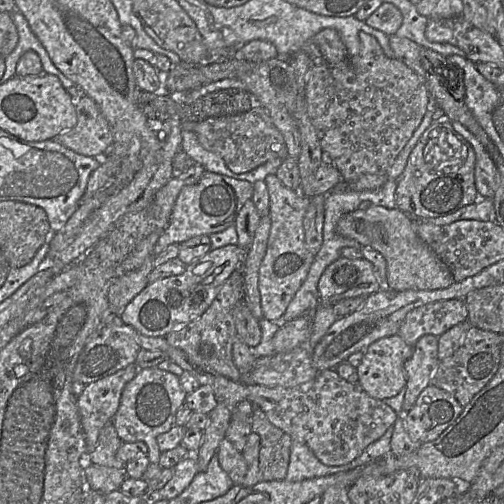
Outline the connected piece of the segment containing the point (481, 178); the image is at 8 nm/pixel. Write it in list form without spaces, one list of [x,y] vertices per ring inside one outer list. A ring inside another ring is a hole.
[[[453,124],[455,130],[473,147],[475,161],[475,184],[481,198],[491,199],[498,187],[496,165],[480,140],[461,124]]]

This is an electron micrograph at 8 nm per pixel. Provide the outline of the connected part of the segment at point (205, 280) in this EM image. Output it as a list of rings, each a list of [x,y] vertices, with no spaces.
[[[226,245],[210,250],[189,264],[183,274],[149,283],[119,316],[125,324],[149,337],[164,337],[170,332],[181,329],[206,311],[225,281],[236,269],[240,269],[243,257],[244,251],[238,245]]]

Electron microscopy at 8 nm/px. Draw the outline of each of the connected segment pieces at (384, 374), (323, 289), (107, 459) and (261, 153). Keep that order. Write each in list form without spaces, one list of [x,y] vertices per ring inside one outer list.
[[[392,335],[370,344],[357,367],[358,384],[371,397],[384,400],[405,390],[405,363],[413,347],[400,336]]]
[[[342,256],[327,266],[317,289],[319,305],[334,305],[347,298],[374,294],[380,291],[380,284],[370,261]]]
[[[112,420],[100,431],[95,449],[87,454],[87,461],[93,465],[125,469],[126,463],[117,458],[121,443]]]
[[[255,105],[245,113],[211,117],[193,125],[182,123],[182,129],[193,130],[200,144],[206,150],[218,154],[227,167],[236,174],[250,172],[275,158],[284,160],[288,157],[283,135],[275,127],[267,109],[261,105]]]

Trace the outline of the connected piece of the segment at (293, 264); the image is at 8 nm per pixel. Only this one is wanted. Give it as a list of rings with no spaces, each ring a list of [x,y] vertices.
[[[268,175],[264,182],[270,199],[271,228],[266,253],[259,268],[258,287],[263,318],[273,322],[283,317],[305,281],[315,256],[306,247],[303,227],[310,198],[285,187],[275,175]]]

